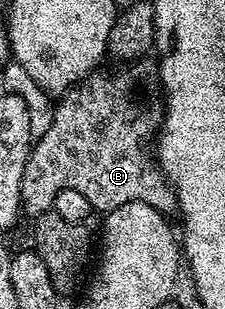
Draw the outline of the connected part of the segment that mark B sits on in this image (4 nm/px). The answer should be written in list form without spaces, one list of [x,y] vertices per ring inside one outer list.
[[[144,58],[128,63],[126,66],[119,66],[116,72],[103,72],[96,70],[90,76],[80,80],[74,88],[62,93],[54,105],[55,113],[49,128],[45,134],[36,139],[31,145],[31,153],[25,162],[25,174],[21,178],[21,202],[23,203],[21,212],[24,217],[35,218],[40,215],[41,210],[46,209],[54,201],[56,194],[61,190],[77,190],[91,204],[96,213],[106,214],[117,210],[117,206],[125,206],[125,202],[145,202],[145,206],[153,206],[153,210],[164,214],[171,214],[176,211],[177,201],[175,199],[175,189],[167,181],[162,170],[153,155],[153,145],[158,137],[160,128],[163,127],[163,113],[165,111],[165,97],[163,95],[163,84],[159,81],[159,69],[154,63],[150,64],[150,59]]]

